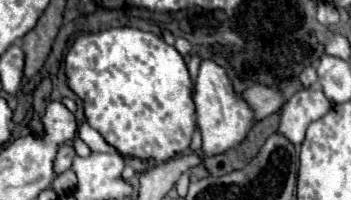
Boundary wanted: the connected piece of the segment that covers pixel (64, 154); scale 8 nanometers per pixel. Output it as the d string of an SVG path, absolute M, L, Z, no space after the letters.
M64 144L64 146L58 150L58 154L56 154L56 162L54 162L54 166L56 166L56 174L60 174L60 172L64 172L64 170L70 168L74 154L76 154L76 152L74 152L74 146L72 146L72 144Z

